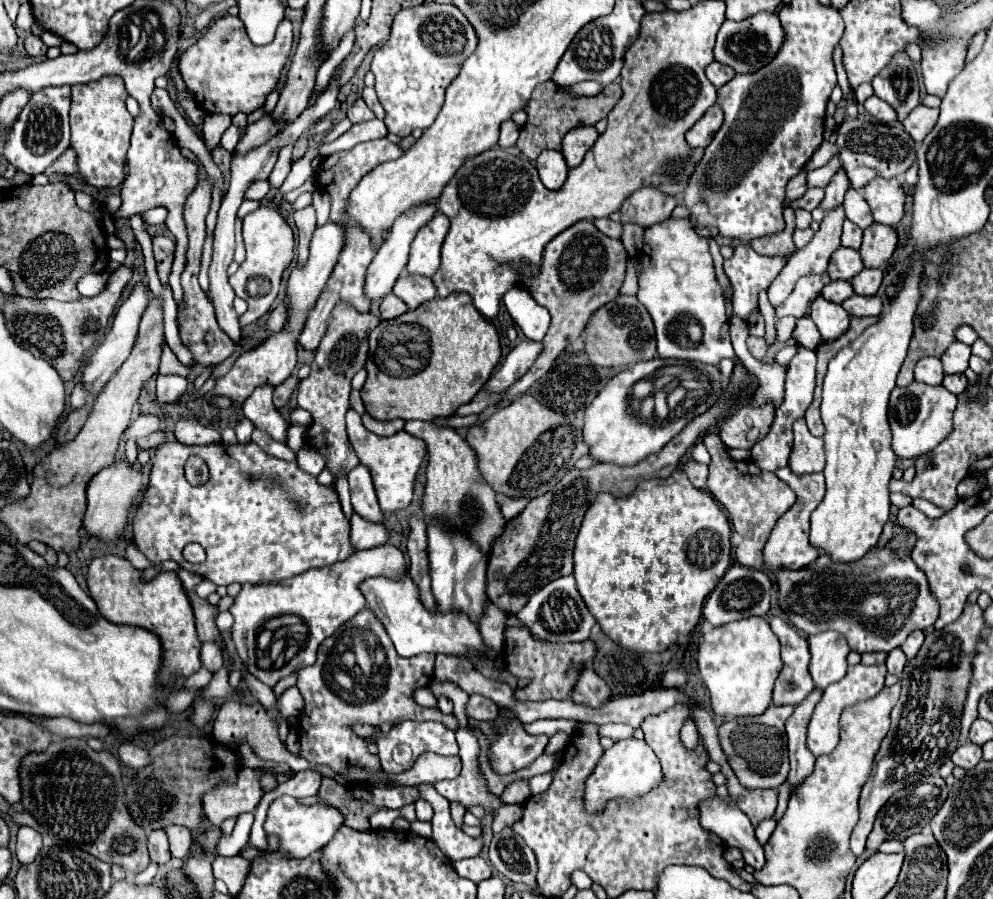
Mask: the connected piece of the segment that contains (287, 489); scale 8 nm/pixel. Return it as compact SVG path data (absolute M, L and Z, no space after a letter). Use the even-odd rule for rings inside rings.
M165 442L157 448L151 464L153 468L149 486L133 518L133 542L153 564L175 560L181 568L195 572L215 582L217 586L229 586L233 582L263 584L291 578L309 568L335 564L355 552L349 540L351 524L341 510L335 488L321 486L317 478L303 472L297 462L269 456L255 442L207 446L183 446L179 442ZM193 454L201 456L209 466L207 484L191 486L183 476L183 464ZM189 542L197 542L205 548L207 560L203 564L189 564L183 558L181 552Z

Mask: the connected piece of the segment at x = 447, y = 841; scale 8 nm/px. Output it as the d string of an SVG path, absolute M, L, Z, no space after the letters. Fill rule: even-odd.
M423 784L423 786L419 786L419 792L421 792L421 798L431 802L431 806L435 810L435 816L431 820L431 826L433 826L431 840L443 850L443 854L451 862L477 856L483 848L483 836L471 838L471 836L463 834L449 816L449 800L439 796L439 792L435 792L435 788L431 788L429 784Z

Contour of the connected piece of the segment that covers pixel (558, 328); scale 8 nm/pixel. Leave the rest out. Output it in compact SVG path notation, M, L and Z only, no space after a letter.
M591 220L575 222L545 246L541 258L541 274L527 282L527 290L541 306L551 312L551 330L543 338L543 350L539 352L533 366L501 398L517 398L519 394L525 394L531 384L551 368L565 346L581 336L591 314L603 304L617 298L619 288L625 280L625 262L627 254L621 240L607 238L595 228Z

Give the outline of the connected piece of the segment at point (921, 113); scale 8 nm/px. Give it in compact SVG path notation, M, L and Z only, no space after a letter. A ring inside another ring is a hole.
M917 106L905 120L903 120L903 128L909 132L909 136L915 142L921 142L935 126L939 116L937 108L927 108L927 106Z

